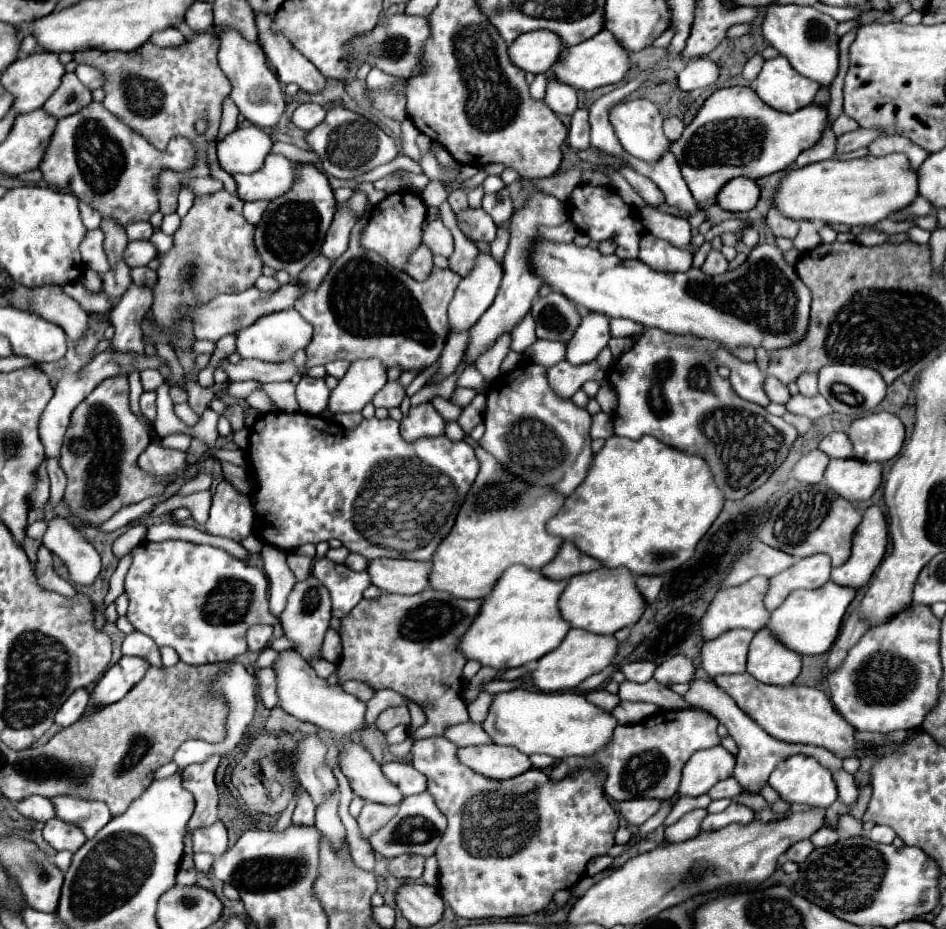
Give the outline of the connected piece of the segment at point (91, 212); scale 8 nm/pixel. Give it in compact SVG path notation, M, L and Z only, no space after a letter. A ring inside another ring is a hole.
M79 202L79 210L81 210L81 220L83 220L85 228L93 230L101 224L101 212L97 212L93 206L89 206L85 202Z

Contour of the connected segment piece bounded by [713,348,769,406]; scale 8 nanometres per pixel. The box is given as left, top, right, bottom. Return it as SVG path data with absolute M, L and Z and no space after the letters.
M719 348L713 352L713 360L717 364L725 364L729 366L731 370L731 386L733 390L749 400L749 402L755 402L759 406L767 406L769 404L769 398L765 396L765 390L763 390L763 372L757 368L755 362L751 364L745 364L741 362L739 358L735 358L731 352L727 352L725 348Z

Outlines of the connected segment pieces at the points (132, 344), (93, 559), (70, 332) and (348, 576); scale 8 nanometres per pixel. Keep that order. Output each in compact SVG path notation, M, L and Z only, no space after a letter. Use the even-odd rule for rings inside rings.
M131 282L119 304L111 310L111 324L115 328L115 336L111 340L109 350L119 354L143 354L139 322L145 308L151 308L151 304L153 290L145 284Z
M53 518L47 526L49 528L41 544L63 562L69 572L69 580L83 586L93 584L101 570L101 558L97 550L77 532L75 524L63 518Z
M15 284L15 290L9 294L9 300L15 308L37 312L39 316L59 324L67 338L77 342L83 340L89 332L89 316L87 312L67 294L61 292L61 286L45 286L45 288L23 288Z
M327 558L315 560L311 574L329 590L333 602L331 614L335 618L347 616L351 608L361 600L363 590L371 584L367 572L353 572L345 564L335 564Z

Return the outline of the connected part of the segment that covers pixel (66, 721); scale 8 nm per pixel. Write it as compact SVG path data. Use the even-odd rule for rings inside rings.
M75 690L67 700L65 704L57 710L55 714L55 724L59 726L69 726L73 724L87 708L89 704L89 692L87 690Z

